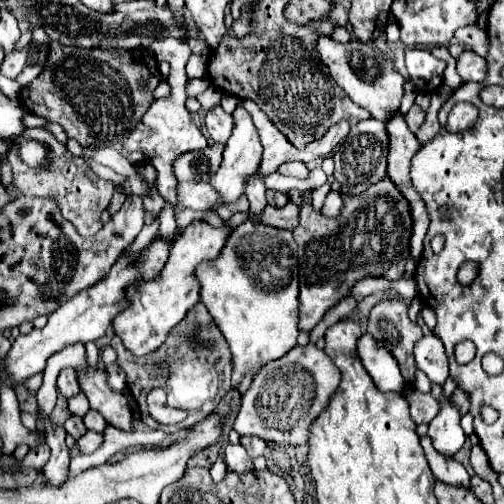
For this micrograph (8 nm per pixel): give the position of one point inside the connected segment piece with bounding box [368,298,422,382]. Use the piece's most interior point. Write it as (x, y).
(389, 323)

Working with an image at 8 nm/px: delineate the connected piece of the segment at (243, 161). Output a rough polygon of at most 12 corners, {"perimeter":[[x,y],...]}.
{"perimeter":[[232,112],[234,130],[210,184],[224,204],[258,174],[262,144],[250,114]]}

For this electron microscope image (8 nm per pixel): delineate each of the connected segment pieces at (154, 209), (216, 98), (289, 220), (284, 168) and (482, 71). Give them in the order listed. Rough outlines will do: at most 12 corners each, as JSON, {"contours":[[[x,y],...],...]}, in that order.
{"contours":[[[156,186],[148,196],[141,196],[145,210],[157,218],[163,208],[164,200]],[[216,88],[198,96],[204,110],[220,104],[222,94]],[[294,202],[282,208],[266,206],[260,222],[294,230],[300,208]],[[284,162],[278,172],[284,176],[306,178],[308,168],[302,162]],[[472,50],[456,60],[464,82],[486,78],[486,60]]]}

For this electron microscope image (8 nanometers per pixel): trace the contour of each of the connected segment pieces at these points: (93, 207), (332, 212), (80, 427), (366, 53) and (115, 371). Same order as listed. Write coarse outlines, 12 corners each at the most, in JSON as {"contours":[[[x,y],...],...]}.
{"contours":[[[50,132],[23,137],[52,148],[47,167],[8,152],[10,200],[52,194],[82,236],[102,228],[114,184],[98,178]],[[328,192],[322,212],[336,218],[342,212],[342,198]],[[71,415],[63,427],[75,440],[87,431],[82,418]],[[352,38],[316,46],[330,76],[372,118],[400,110],[404,76]],[[116,364],[104,366],[108,384],[122,392],[126,388],[124,370]]]}

